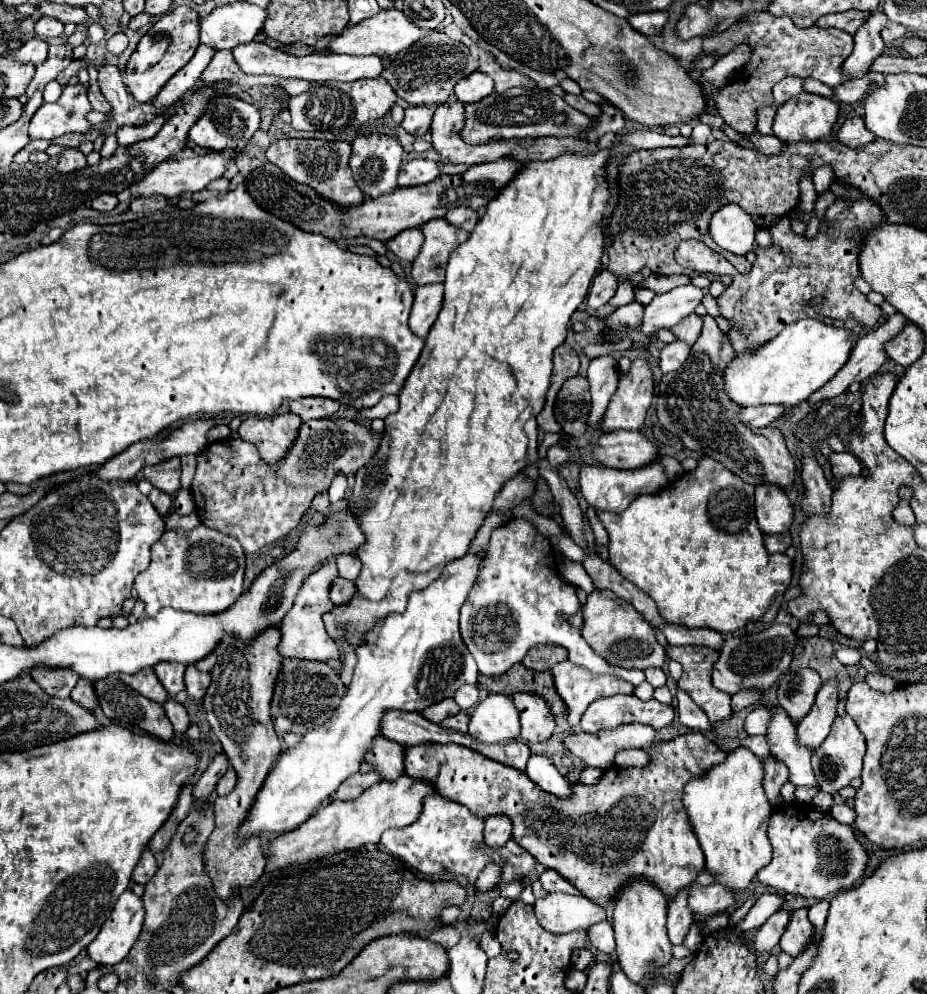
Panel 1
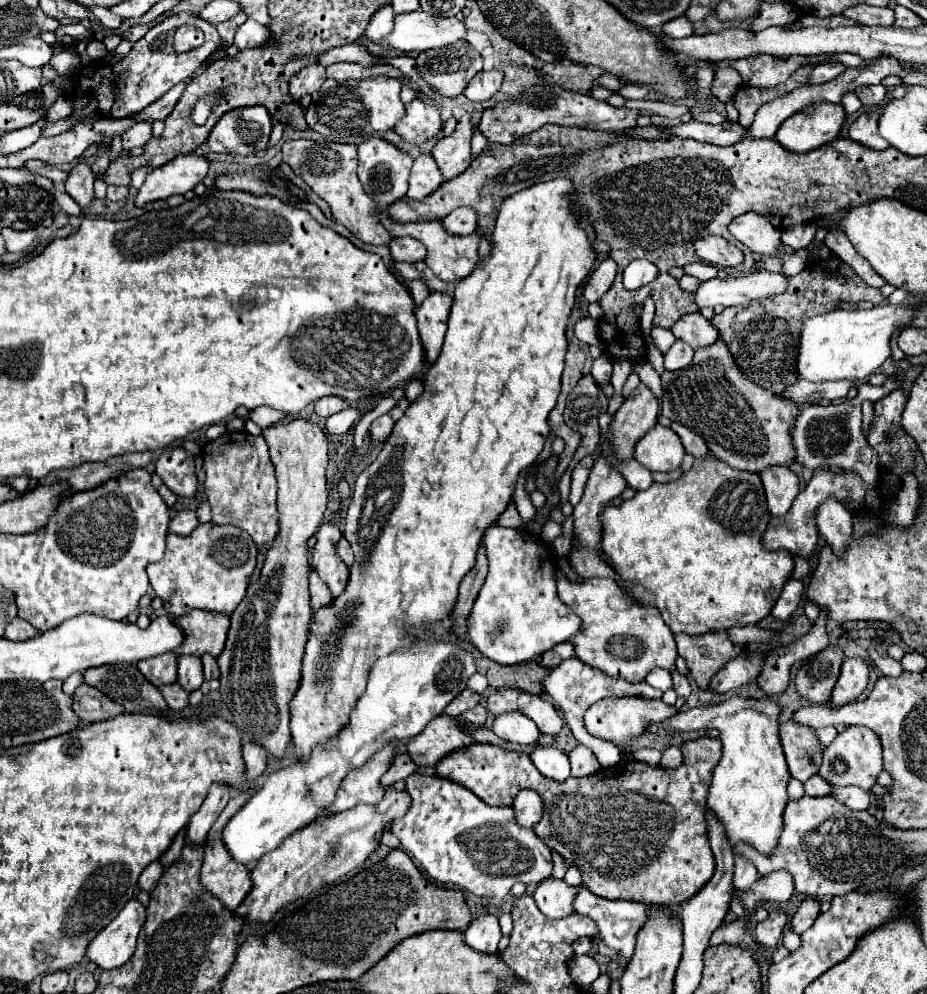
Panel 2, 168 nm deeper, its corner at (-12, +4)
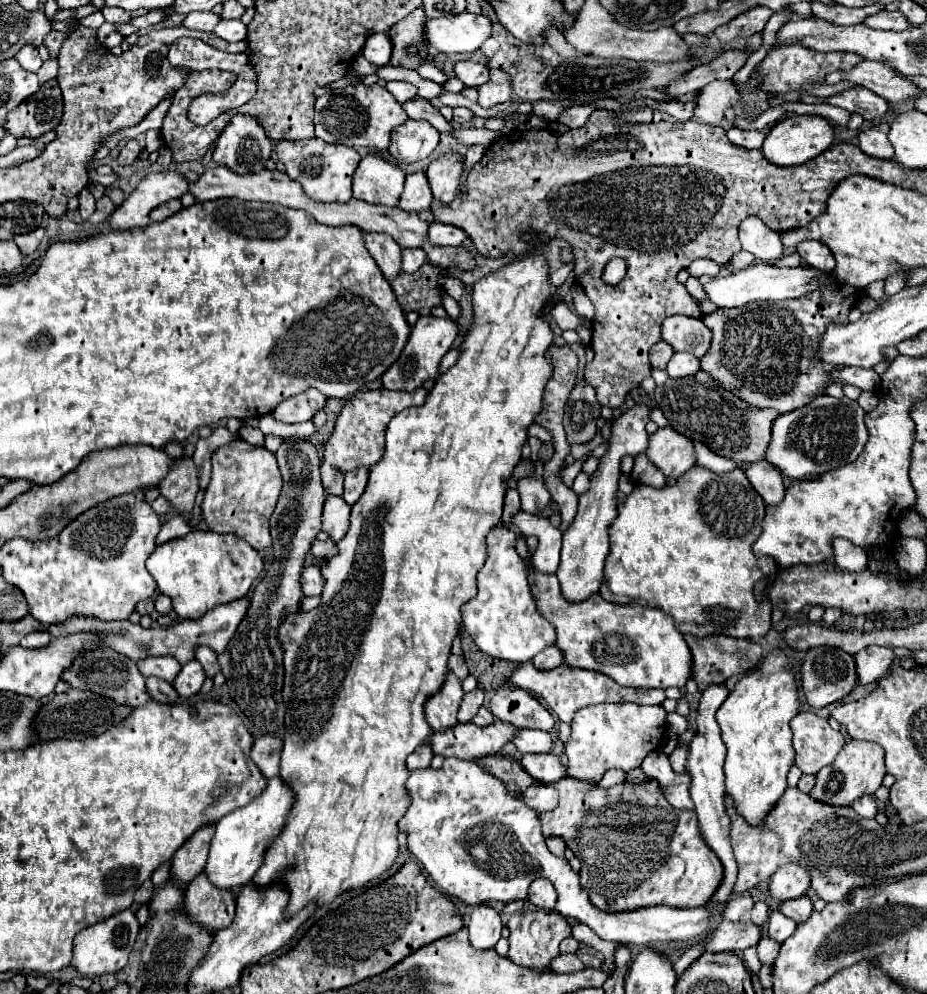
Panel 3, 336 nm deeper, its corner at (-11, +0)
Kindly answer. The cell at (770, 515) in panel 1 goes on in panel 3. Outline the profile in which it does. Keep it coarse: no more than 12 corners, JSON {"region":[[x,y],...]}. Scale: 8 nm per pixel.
{"region":[[766,460],[746,476],[768,506],[786,496],[782,472]]}

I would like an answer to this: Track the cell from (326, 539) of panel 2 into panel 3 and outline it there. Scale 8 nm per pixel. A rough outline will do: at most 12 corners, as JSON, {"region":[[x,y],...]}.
{"region":[[340,496],[324,502],[322,530],[342,538],[348,530],[350,506]]}

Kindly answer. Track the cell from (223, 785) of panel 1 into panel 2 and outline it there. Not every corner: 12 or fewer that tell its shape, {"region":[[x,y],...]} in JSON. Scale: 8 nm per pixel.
{"region":[[257,744],[243,746],[249,782],[267,770],[267,752]]}

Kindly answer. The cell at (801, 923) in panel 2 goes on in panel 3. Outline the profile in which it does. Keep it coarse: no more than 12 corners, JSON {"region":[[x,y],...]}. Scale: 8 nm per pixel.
{"region":[[808,896],[782,902],[780,912],[796,924],[812,914]]}

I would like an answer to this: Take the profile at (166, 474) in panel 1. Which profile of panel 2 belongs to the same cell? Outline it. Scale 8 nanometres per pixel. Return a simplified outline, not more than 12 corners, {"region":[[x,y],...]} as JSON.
{"region":[[167,448],[155,474],[173,494],[197,492],[195,460],[183,448]]}

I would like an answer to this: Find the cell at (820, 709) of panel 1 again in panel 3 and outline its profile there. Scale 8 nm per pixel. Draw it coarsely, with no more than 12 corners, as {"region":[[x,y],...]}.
{"region":[[870,646],[854,656],[856,684],[882,678],[894,660],[892,648]]}

